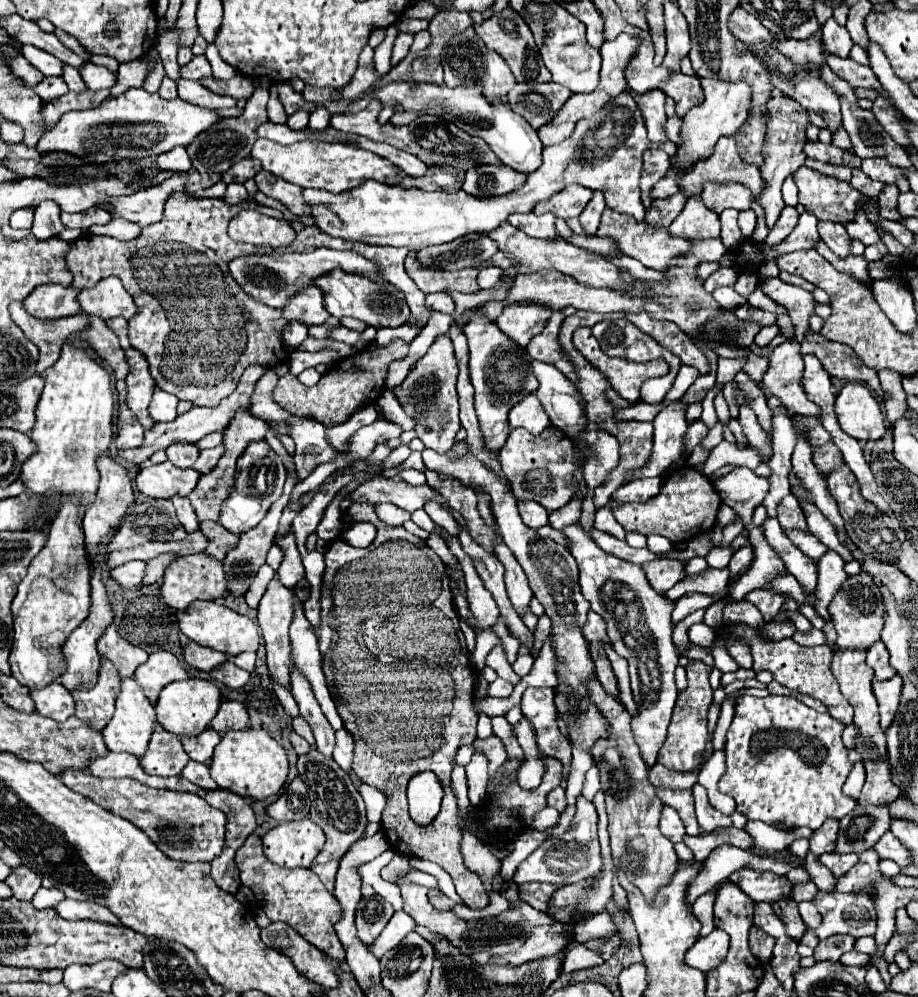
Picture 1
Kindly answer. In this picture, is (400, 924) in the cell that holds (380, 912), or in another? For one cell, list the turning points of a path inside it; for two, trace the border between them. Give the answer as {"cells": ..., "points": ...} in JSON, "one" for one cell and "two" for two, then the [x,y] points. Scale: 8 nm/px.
{"cells":"two","points":[[369,946],[375,944],[377,937],[379,937],[379,935],[383,932],[383,929],[385,929],[387,923],[389,923],[391,917],[396,912]]}

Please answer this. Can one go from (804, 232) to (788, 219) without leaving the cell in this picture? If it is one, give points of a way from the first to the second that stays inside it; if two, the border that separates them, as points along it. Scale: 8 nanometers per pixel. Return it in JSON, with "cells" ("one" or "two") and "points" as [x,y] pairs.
{"cells":"two","points":[[764,244],[771,249],[777,247],[797,226],[800,214]]}

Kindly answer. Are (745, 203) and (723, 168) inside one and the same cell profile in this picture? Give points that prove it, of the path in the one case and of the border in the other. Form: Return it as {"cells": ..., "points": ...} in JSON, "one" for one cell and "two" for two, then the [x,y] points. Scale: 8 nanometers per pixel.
{"cells":"two","points":[[700,194],[705,181],[741,183],[748,187],[752,193],[751,208]]}

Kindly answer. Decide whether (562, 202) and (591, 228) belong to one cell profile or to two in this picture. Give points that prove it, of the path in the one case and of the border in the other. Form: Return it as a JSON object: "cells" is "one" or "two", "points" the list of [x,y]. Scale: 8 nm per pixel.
{"cells":"two","points":[[578,218],[591,200],[593,190]]}

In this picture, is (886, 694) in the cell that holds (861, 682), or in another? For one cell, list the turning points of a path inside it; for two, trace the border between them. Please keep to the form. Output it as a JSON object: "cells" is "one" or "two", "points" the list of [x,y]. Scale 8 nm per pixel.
{"cells":"two","points":[[874,680],[872,682],[872,690],[875,694],[878,703],[880,726],[885,730]]}

